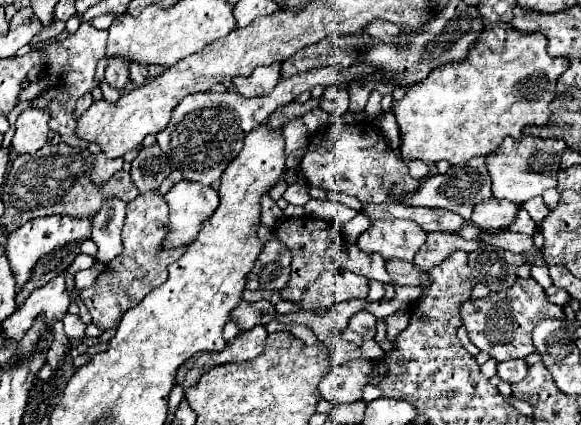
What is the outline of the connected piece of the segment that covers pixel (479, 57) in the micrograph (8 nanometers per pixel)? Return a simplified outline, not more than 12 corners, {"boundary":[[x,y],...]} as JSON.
{"boundary":[[487,24],[391,108],[403,158],[465,164],[547,124],[565,58]]}

